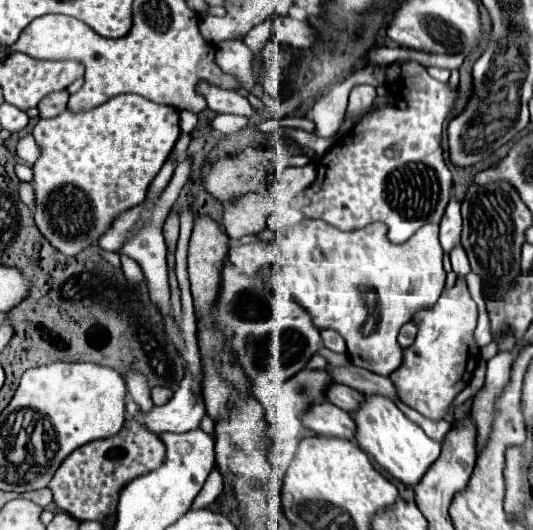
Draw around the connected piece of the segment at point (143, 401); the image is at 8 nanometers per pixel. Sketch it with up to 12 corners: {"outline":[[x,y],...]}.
{"outline":[[137,371],[127,377],[131,399],[149,411],[153,407],[147,381]]}

